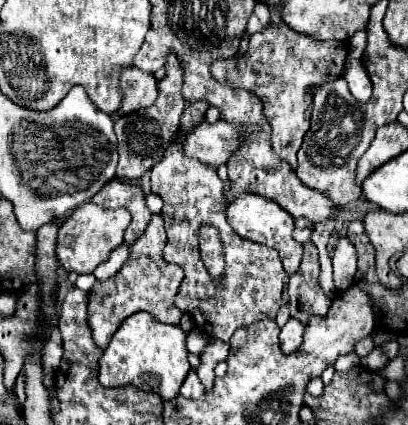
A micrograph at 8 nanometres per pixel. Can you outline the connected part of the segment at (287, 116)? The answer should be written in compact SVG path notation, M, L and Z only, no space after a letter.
M280 23L278 27L266 27L266 31L250 35L248 51L236 59L216 61L212 73L220 81L228 81L238 89L248 89L262 99L264 115L272 125L272 149L274 153L298 167L296 153L302 145L302 139L310 127L310 91L322 87L336 77L342 77L344 63L348 57L348 47L342 41L312 41L306 35L294 33L290 27Z

